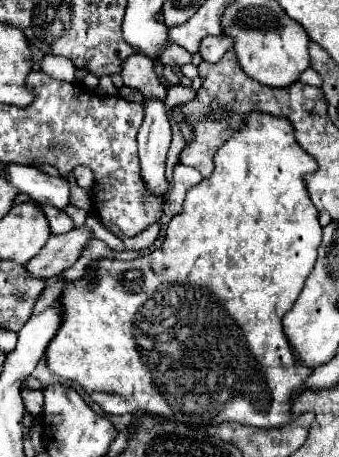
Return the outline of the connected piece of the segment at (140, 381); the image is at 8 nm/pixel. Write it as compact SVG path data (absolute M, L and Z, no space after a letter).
M253 111L245 115L245 121L237 129L237 133L233 133L217 149L213 163L215 163L215 171L211 173L211 177L203 179L201 185L195 185L193 189L187 191L183 211L171 219L167 227L167 237L159 249L151 251L149 255L137 257L133 261L117 261L117 259L95 261L95 269L87 267L83 277L65 283L61 295L57 297L57 305L61 307L63 313L61 327L45 349L47 369L59 375L61 379L79 383L91 395L91 399L105 413L111 415L135 413L141 409L145 413L163 415L171 421L191 423L191 425L219 425L227 421L237 421L241 425L263 427L263 429L281 427L289 421L289 411L291 411L289 405L291 405L293 389L297 389L311 375L307 367L301 367L297 363L293 351L289 349L281 321L285 313L291 311L291 305L297 301L303 283L315 265L317 249L323 237L319 225L319 213L311 203L305 187L305 175L317 171L317 161L297 143L289 119Z

